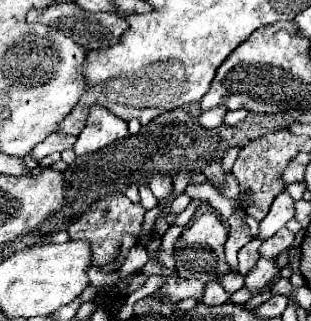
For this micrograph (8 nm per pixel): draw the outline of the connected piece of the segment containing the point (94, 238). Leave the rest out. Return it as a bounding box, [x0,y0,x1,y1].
[67,194,145,266]

